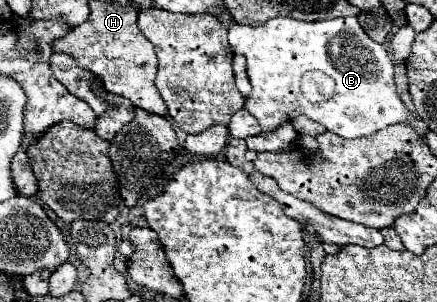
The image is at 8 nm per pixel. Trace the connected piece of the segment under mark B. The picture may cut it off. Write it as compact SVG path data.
M279 16L259 28L231 22L229 44L247 58L253 90L243 108L257 118L263 132L303 114L341 138L361 138L409 118L395 90L391 56L363 32L357 18L299 22Z

